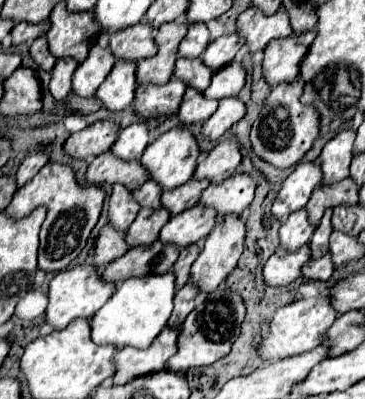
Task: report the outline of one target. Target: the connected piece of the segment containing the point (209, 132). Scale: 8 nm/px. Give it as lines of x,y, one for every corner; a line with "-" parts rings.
224,97
216,113
202,127
204,139
210,139
210,141
220,139
236,121
244,117
244,113
246,113
246,105
238,97

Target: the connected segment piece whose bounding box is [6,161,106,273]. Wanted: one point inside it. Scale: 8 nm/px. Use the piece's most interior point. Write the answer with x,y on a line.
73,210

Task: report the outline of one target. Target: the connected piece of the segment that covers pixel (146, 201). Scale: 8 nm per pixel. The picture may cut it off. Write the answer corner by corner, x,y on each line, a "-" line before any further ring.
148,179
144,185
134,189
134,197
140,203
140,207
154,207
154,209
158,209
162,205
160,203
160,195
162,195
162,187
154,179

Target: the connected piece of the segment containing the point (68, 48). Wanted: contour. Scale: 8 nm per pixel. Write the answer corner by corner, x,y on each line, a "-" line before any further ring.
60,1
50,13
50,31
46,33
50,51
56,57
74,57
84,61
88,57
90,45
98,35
98,23
94,21
94,9
88,11
68,11
66,3

